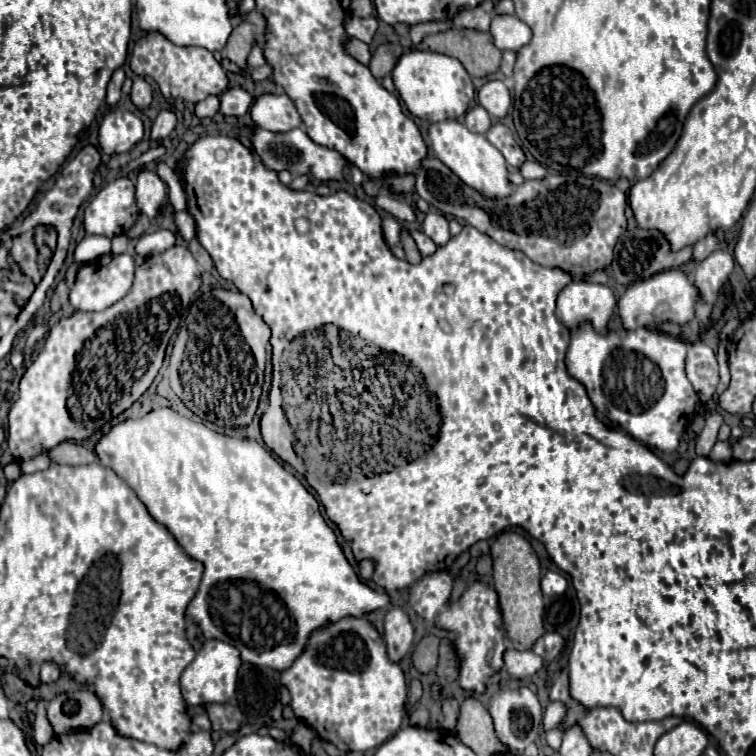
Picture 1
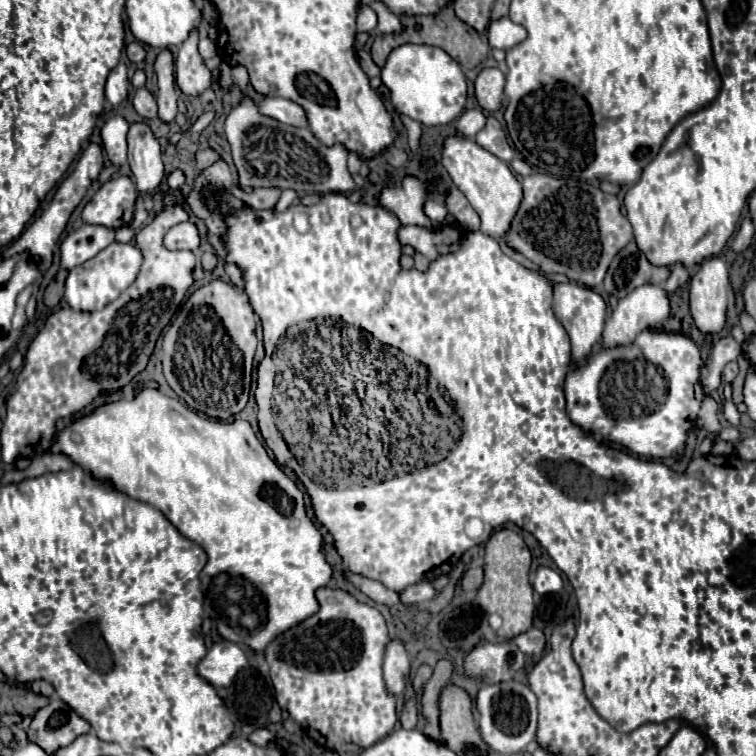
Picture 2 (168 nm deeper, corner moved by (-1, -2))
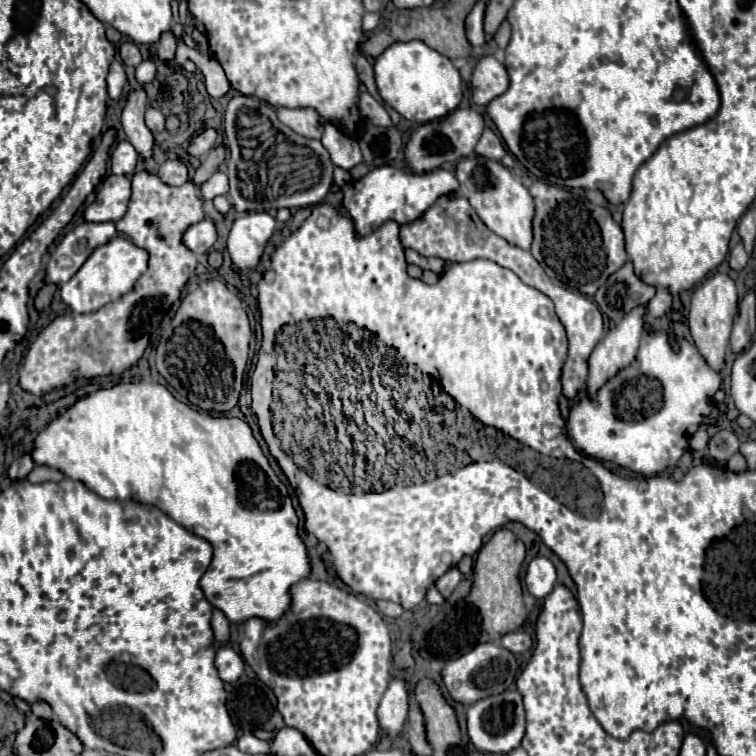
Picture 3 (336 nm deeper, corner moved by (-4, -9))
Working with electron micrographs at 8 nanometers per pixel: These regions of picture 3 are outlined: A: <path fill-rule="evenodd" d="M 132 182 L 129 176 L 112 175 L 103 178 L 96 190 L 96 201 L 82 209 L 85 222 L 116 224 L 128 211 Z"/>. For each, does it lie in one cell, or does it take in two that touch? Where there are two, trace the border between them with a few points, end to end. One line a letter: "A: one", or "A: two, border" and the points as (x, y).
A: one

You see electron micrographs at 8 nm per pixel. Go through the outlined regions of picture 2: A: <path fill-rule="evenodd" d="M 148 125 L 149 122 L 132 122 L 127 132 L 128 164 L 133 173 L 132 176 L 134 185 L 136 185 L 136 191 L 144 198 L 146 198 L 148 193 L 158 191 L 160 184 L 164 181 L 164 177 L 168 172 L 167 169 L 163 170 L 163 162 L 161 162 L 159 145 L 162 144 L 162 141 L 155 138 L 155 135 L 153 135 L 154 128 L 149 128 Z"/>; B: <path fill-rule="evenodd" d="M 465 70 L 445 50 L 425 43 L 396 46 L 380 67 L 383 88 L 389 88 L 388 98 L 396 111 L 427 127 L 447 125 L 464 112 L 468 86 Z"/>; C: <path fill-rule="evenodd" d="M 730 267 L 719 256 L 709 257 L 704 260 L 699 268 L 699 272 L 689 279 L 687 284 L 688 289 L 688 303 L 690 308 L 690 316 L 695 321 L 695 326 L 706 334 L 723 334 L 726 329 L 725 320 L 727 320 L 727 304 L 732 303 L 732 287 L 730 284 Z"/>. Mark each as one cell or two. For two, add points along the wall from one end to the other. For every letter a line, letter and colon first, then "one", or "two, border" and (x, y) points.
A: one
B: one
C: one

